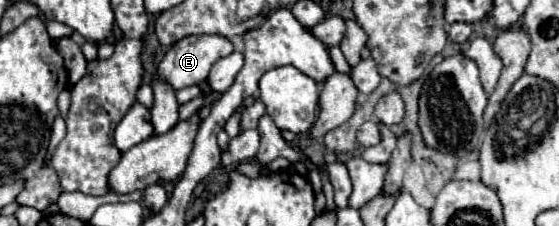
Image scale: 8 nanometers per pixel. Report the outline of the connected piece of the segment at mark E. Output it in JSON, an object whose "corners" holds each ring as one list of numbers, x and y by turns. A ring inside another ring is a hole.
{"corners":[[211,34,211,36,185,36,183,40,175,42,167,54,163,56,163,60,157,66,157,74,161,76,161,80,167,80,175,90,185,88,185,86,193,86,193,84,201,84,205,82,213,62,217,58,229,56,233,52,233,44,229,38,219,36,219,34]]}

